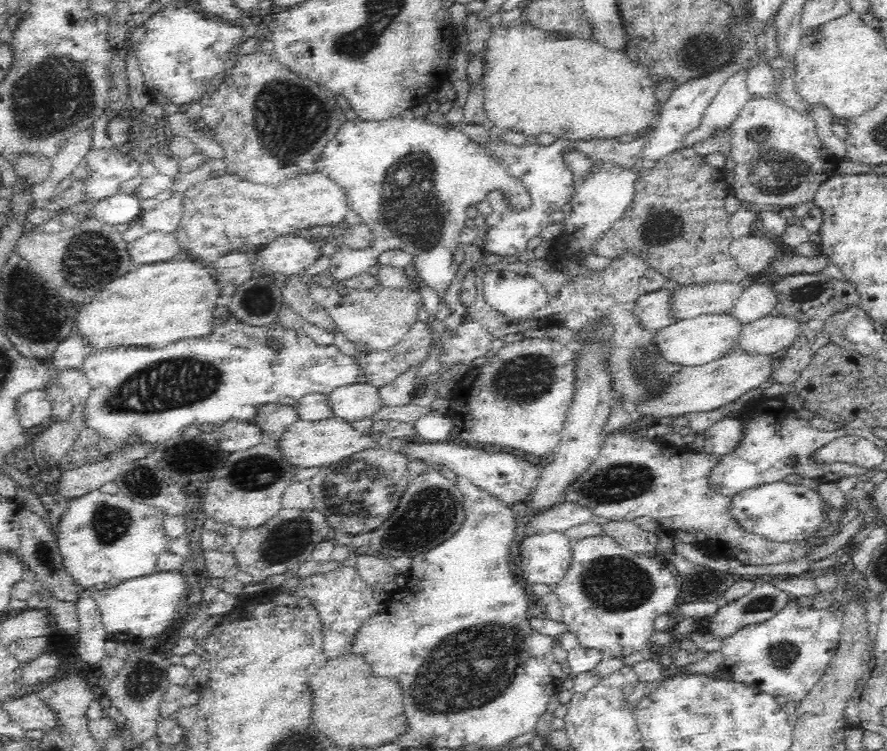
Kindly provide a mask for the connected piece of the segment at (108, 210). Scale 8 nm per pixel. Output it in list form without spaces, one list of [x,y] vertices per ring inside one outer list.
[[[116,194],[105,199],[98,200],[94,205],[94,216],[112,226],[129,226],[130,222],[140,215],[141,204],[132,194]]]

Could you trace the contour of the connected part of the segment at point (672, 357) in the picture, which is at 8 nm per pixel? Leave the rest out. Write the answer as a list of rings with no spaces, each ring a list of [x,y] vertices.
[[[706,314],[699,318],[676,321],[666,328],[656,331],[652,345],[658,352],[659,361],[671,369],[676,367],[698,367],[725,356],[733,349],[736,336],[740,334],[742,325],[729,314]]]

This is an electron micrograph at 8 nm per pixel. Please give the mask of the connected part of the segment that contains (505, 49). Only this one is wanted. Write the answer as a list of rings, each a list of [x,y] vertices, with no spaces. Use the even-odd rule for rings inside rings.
[[[494,16],[490,20],[491,31],[485,38],[485,43],[479,50],[483,60],[484,72],[482,73],[479,84],[483,88],[483,107],[486,116],[492,122],[493,126],[504,132],[516,132],[522,134],[526,139],[531,140],[540,136],[540,134],[552,134],[554,138],[563,138],[572,142],[590,142],[590,140],[598,140],[602,138],[618,139],[623,135],[640,135],[646,130],[654,128],[657,125],[660,104],[657,104],[654,93],[656,85],[651,81],[650,73],[647,70],[632,62],[626,53],[622,51],[612,50],[594,42],[592,38],[570,38],[561,36],[556,31],[544,30],[542,27],[534,27],[530,21],[522,18],[511,24],[504,24],[499,16]]]

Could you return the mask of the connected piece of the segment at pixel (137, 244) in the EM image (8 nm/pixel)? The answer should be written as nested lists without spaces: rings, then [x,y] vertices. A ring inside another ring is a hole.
[[[151,232],[127,243],[128,253],[136,264],[158,264],[179,258],[182,250],[173,233]]]

